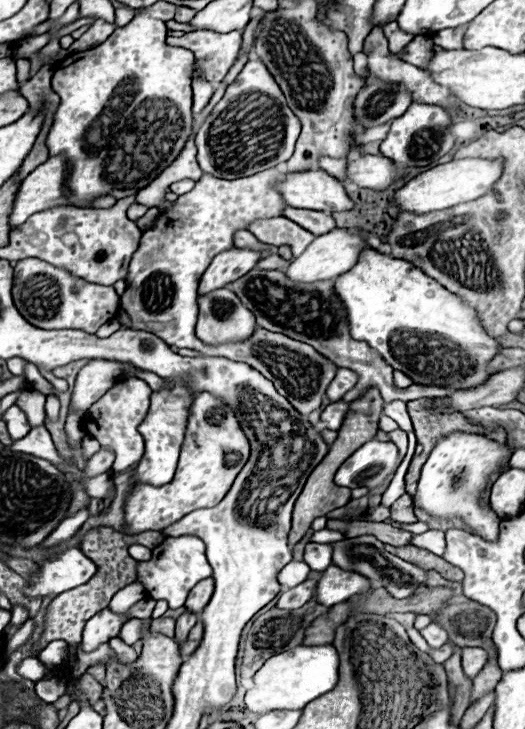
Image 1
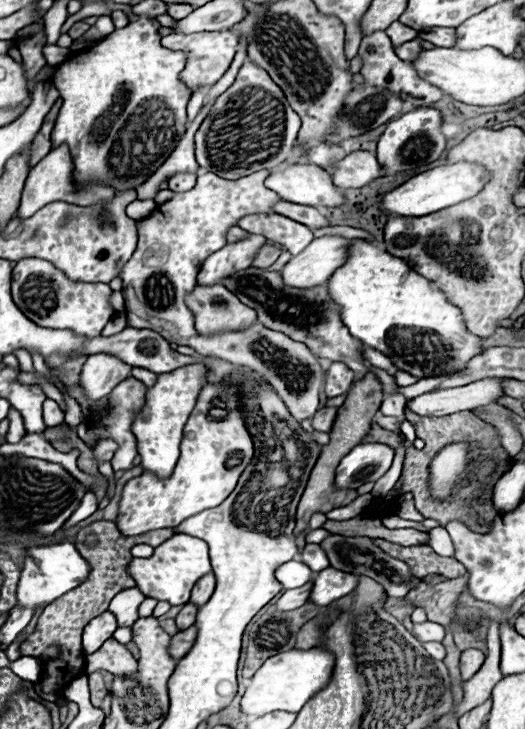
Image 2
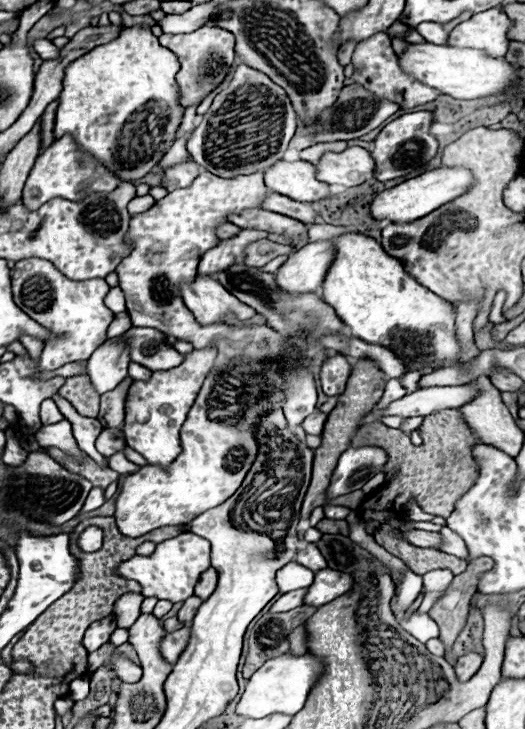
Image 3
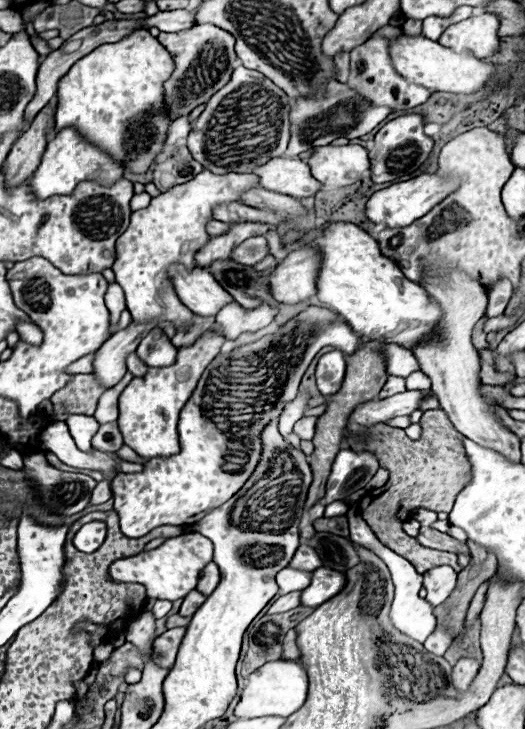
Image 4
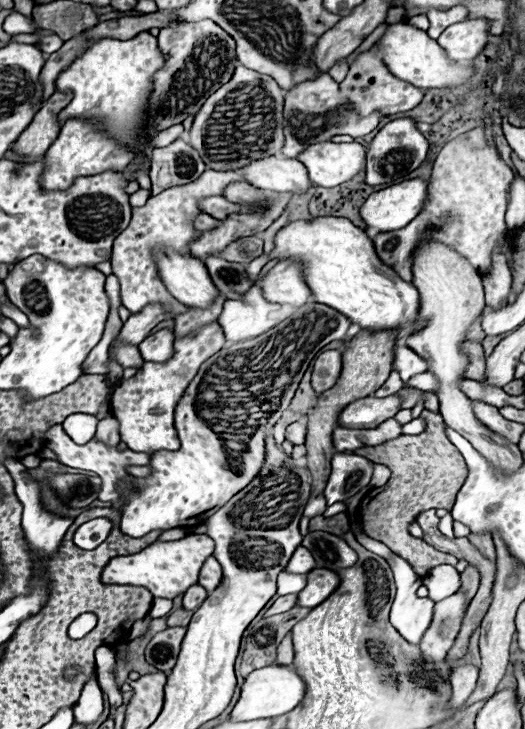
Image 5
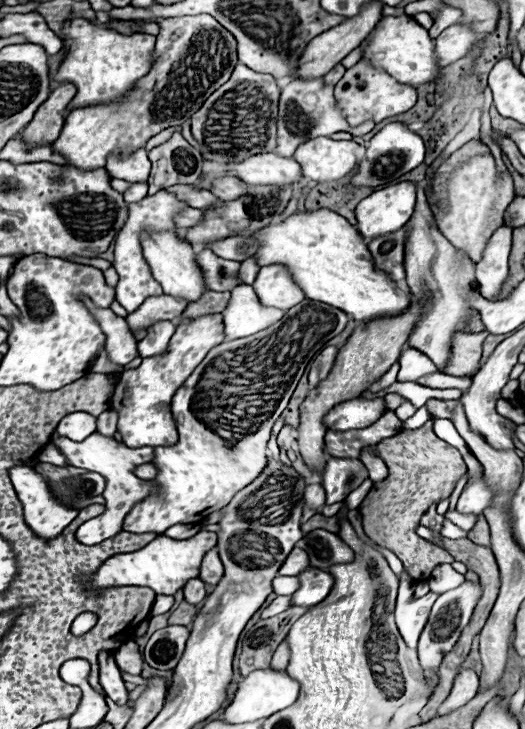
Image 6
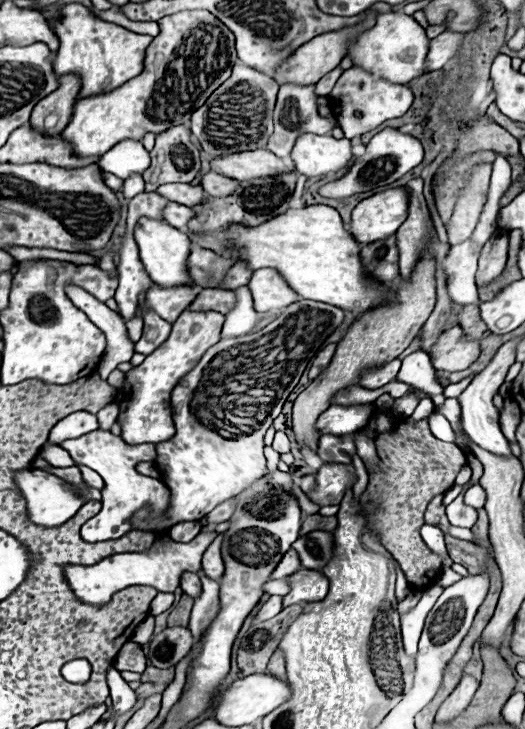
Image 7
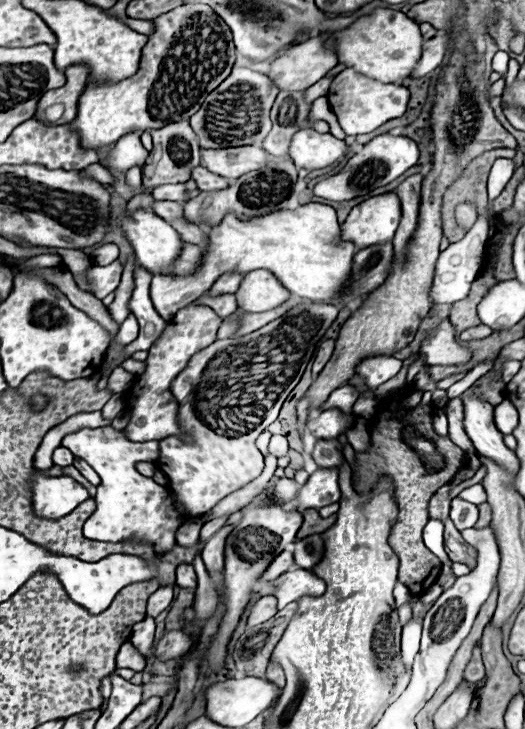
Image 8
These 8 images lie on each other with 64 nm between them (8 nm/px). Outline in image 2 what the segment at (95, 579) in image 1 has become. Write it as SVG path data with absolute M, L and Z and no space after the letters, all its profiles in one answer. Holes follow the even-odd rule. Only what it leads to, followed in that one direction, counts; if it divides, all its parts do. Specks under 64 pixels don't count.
M94 522L94 524L90 524L90 526L86 526L78 532L76 548L82 554L82 558L88 560L88 564L92 566L92 572L90 572L90 576L84 584L80 584L78 588L62 594L48 608L44 608L44 612L38 618L36 632L32 636L28 636L28 640L22 644L22 654L42 660L40 684L42 684L44 694L60 692L72 678L76 678L80 674L80 670L84 668L84 654L82 654L82 644L80 644L80 636L82 636L84 626L92 618L96 618L98 614L106 612L110 600L118 592L136 586L134 578L128 574L128 564L132 562L132 554L130 554L132 546L152 544L156 548L166 538L172 538L172 536L174 536L172 528L170 530L168 528L152 530L152 532L146 532L146 534L140 534L140 536L124 536L124 534L120 534L120 530L116 528L114 522ZM86 534L96 536L96 546L86 544ZM52 644L60 646L60 658L40 658L42 652Z

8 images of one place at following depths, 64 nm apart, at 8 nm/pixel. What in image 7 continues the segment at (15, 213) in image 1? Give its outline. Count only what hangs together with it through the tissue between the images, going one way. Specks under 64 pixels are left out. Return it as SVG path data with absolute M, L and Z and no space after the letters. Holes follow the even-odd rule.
M204 10L178 12L158 20L160 34L148 46L144 72L136 80L104 96L90 96L74 104L72 118L62 132L62 140L72 146L78 158L102 158L122 140L140 142L148 132L158 134L172 126L186 124L208 96L228 80L236 62L234 36L216 16Z

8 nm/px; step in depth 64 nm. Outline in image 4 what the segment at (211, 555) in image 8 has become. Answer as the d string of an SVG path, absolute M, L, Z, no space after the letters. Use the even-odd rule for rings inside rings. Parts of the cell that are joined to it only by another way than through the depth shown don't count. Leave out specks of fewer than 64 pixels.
M210 562L210 564L208 564L208 568L204 568L204 572L202 572L200 580L198 580L196 590L198 590L198 592L202 592L204 596L208 596L208 594L218 586L218 582L220 582L220 572L218 572L216 564L214 564L214 562Z

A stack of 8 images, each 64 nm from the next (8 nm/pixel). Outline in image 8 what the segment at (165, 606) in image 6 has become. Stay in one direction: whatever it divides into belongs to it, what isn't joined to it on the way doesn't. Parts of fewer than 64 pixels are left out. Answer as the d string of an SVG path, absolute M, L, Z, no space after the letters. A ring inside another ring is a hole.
M158 588L158 592L152 594L148 600L148 616L156 618L162 610L166 610L172 604L172 598L172 588Z

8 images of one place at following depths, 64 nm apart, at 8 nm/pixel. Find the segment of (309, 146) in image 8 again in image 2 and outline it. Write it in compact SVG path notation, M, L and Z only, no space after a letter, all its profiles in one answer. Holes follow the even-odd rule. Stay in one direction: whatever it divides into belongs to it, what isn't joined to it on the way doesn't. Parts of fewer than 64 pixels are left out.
M360 150L356 154L348 154L332 170L332 182L342 190L362 188L382 176L384 176L384 168L378 162L376 154L360 152Z

